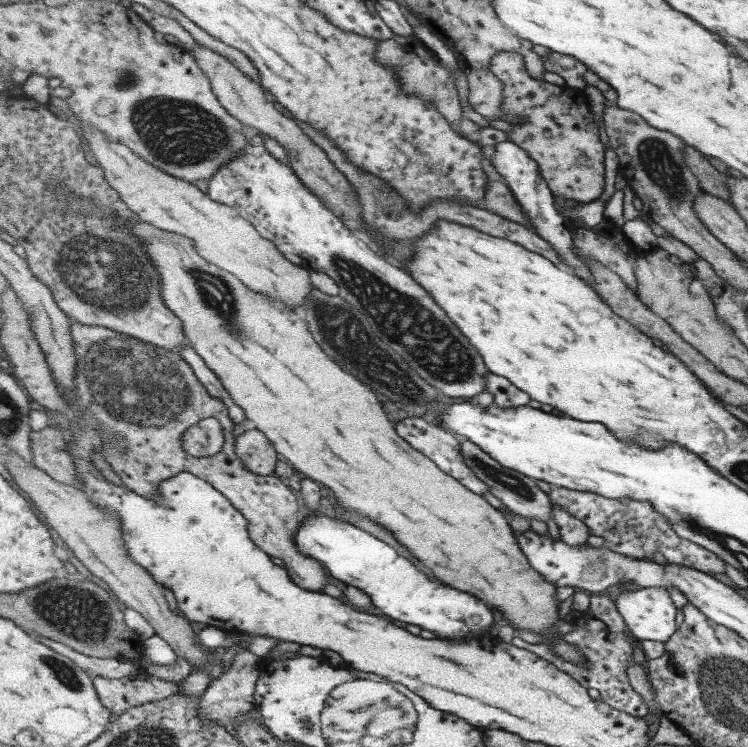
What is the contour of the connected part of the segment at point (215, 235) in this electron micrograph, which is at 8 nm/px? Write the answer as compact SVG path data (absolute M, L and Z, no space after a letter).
M79 123L94 159L101 164L104 175L113 188L120 192L138 218L146 220L163 230L186 236L194 240L197 250L211 264L232 272L249 288L279 299L288 307L302 313L304 304L311 299L312 273L309 269L284 256L273 240L261 236L236 208L213 200L207 192L199 190L193 183L166 173L149 164L142 156L125 144L117 144L104 136L104 132L93 125Z

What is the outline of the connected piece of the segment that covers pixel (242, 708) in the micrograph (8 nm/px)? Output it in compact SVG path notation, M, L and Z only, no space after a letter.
M248 649L242 654L235 655L231 666L224 671L220 677L213 679L210 687L199 699L200 712L206 722L214 720L218 724L230 728L238 719L245 717L249 710L256 708L255 704L255 682L259 676L258 664L262 660Z

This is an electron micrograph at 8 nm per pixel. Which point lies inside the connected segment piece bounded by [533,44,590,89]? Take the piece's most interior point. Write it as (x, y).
(572, 70)

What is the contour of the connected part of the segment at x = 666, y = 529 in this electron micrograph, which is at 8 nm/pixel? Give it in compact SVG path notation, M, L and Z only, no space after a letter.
M553 485L549 492L553 503L563 505L574 517L585 521L590 533L604 538L603 547L628 557L653 560L655 552L661 552L667 562L691 567L705 574L724 573L725 562L700 544L687 540L672 527L671 520L663 516L650 500L633 500L628 496L620 499L607 498L593 492L571 490Z

